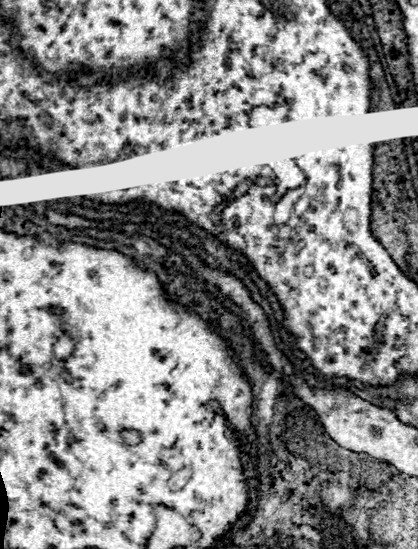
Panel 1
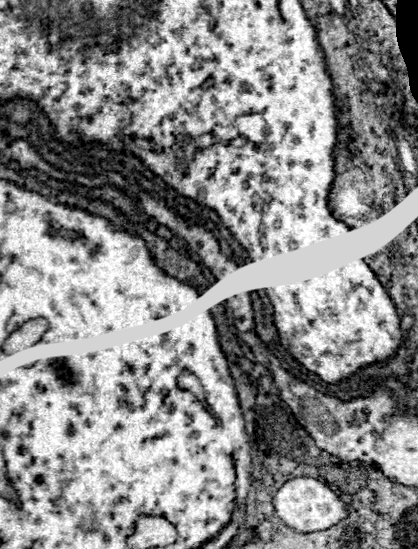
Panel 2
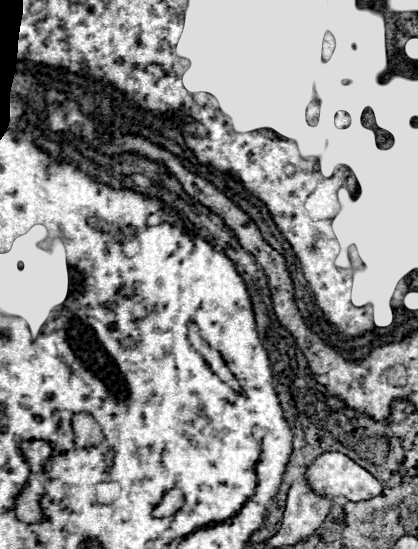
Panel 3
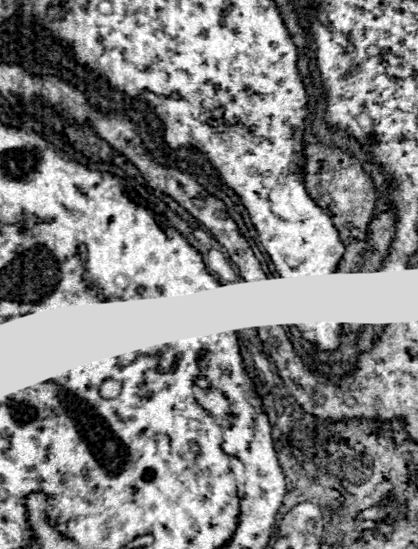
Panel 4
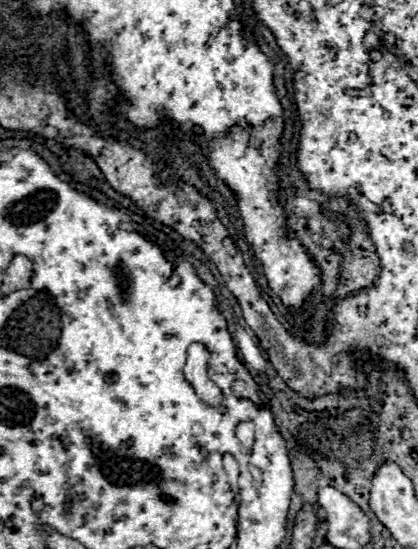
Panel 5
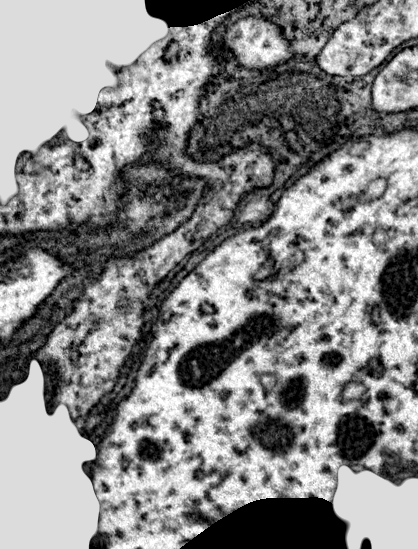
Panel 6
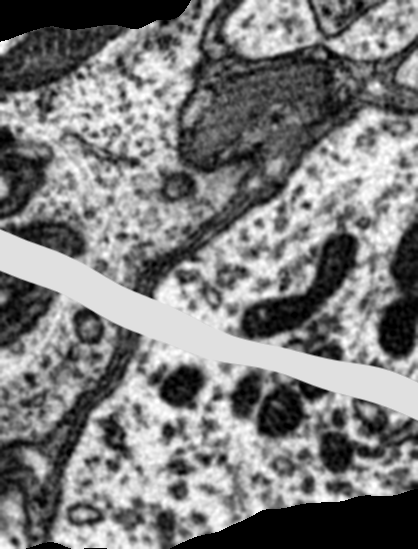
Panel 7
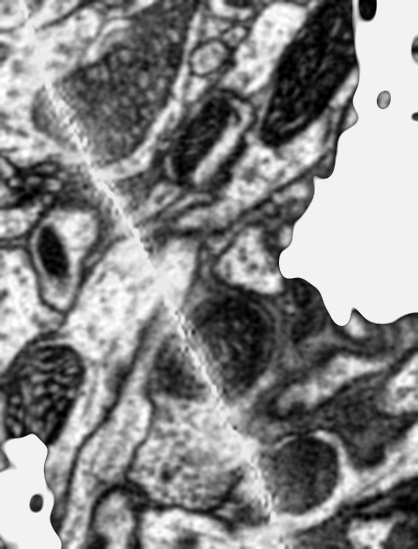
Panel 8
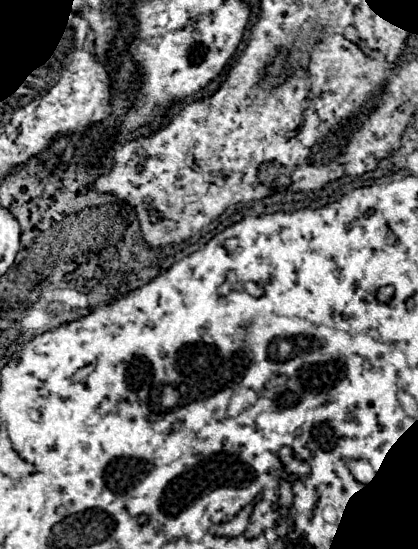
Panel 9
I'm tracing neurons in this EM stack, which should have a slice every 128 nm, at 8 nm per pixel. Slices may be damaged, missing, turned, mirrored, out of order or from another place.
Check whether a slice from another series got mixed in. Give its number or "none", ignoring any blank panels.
8

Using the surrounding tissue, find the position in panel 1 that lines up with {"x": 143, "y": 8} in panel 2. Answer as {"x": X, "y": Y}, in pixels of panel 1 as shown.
{"x": 160, "y": 7}

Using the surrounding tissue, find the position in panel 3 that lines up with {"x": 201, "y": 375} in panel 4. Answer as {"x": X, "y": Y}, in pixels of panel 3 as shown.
{"x": 224, "y": 340}

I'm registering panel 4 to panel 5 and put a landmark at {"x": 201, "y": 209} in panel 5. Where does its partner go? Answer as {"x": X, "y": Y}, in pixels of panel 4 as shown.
{"x": 205, "y": 174}

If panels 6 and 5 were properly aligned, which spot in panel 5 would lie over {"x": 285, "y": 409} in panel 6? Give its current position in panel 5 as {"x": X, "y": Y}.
{"x": 57, "y": 342}

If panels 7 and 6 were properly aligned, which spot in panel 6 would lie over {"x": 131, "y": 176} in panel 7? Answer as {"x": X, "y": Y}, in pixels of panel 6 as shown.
{"x": 121, "y": 193}

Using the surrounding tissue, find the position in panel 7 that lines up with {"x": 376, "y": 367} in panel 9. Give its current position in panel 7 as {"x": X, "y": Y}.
{"x": 249, "y": 473}

